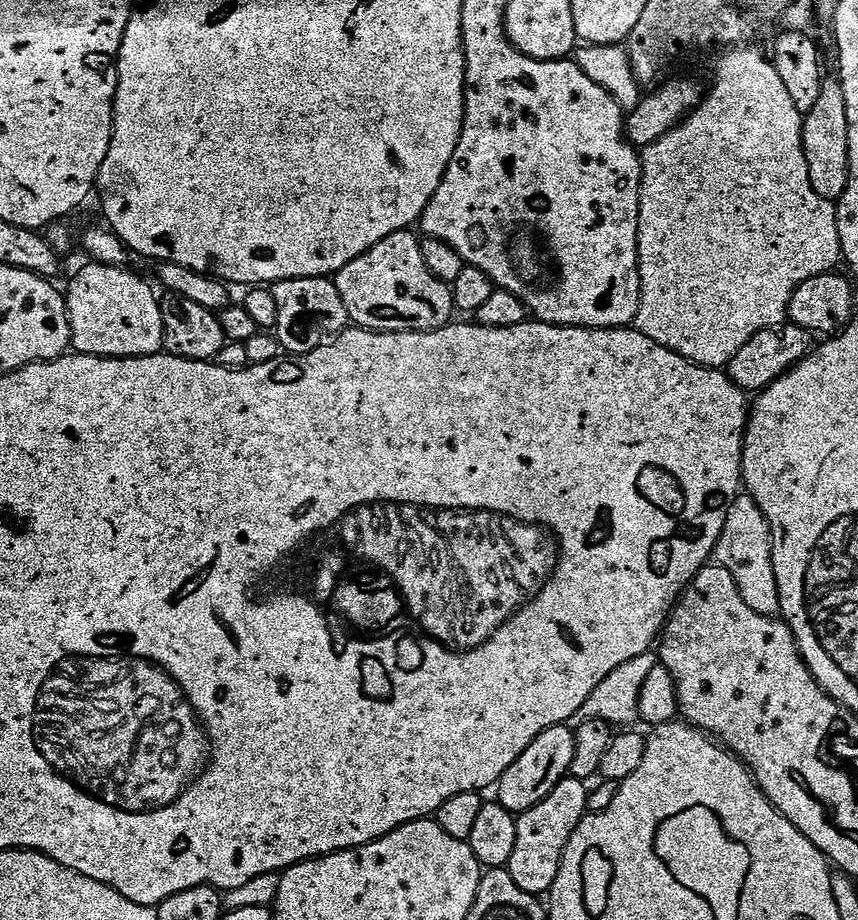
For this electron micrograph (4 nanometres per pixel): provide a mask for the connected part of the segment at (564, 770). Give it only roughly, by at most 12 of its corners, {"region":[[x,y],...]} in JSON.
{"region":[[575,731],[538,734],[502,774],[495,799],[538,806],[571,773]]}

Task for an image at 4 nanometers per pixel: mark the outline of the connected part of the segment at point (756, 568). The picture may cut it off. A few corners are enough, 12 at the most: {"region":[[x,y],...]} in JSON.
{"region":[[752,496],[726,514],[714,560],[742,602],[781,615],[770,522]]}

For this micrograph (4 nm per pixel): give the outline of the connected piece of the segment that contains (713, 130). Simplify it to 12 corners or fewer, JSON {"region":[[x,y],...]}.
{"region":[[771,59],[640,157],[636,331],[703,368],[841,263]]}

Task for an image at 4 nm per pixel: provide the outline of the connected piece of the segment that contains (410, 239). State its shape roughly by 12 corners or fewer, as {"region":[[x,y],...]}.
{"region":[[412,230],[334,279],[369,332],[433,332],[451,287],[426,270]]}

